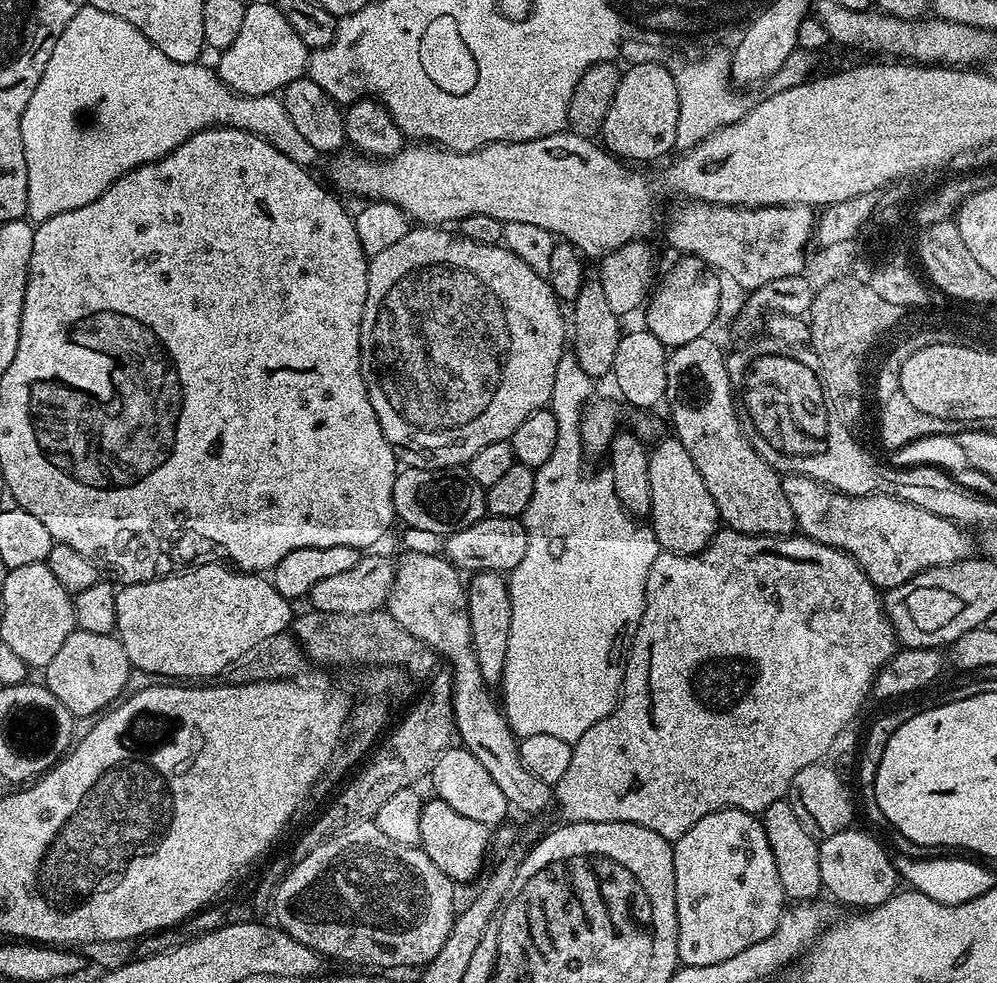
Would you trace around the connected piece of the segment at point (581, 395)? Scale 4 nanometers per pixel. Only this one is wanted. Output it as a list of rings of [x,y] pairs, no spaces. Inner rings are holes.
[[[565,354],[558,362],[550,401],[554,418],[558,418],[558,443],[554,445],[554,454],[550,454],[550,459],[547,462],[542,462],[542,466],[535,469],[534,498],[530,498],[530,506],[526,506],[522,517],[524,529],[528,535],[526,555],[507,577],[508,593],[512,603],[510,646],[506,646],[506,664],[498,685],[498,696],[502,701],[504,717],[508,720],[508,725],[511,726],[512,733],[517,738],[550,734],[551,737],[575,742],[578,738],[582,738],[582,734],[586,734],[586,730],[590,730],[590,726],[602,722],[602,718],[606,718],[606,714],[610,714],[616,708],[616,701],[620,698],[620,689],[624,686],[624,661],[628,645],[642,618],[644,595],[646,594],[646,574],[650,574],[650,566],[654,566],[654,558],[658,558],[658,554],[662,551],[651,526],[641,522],[637,517],[630,516],[622,506],[622,502],[618,502],[618,494],[614,494],[614,478],[611,471],[587,472],[584,469],[586,453],[584,443],[580,441],[580,415],[593,399],[592,384],[594,384],[594,377],[586,374],[586,370],[582,370],[582,366],[578,364],[574,355]]]

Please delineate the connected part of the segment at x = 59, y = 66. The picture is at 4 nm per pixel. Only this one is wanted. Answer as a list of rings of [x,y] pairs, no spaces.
[[[85,3],[70,18],[62,38],[54,42],[54,54],[42,70],[42,78],[22,110],[22,150],[26,154],[27,219],[49,220],[54,214],[66,214],[86,206],[101,196],[118,178],[130,170],[141,168],[170,154],[182,142],[207,128],[237,128],[262,137],[274,150],[282,150],[286,158],[300,164],[308,143],[290,122],[286,106],[279,95],[243,96],[220,81],[204,62],[174,62],[158,50],[126,18],[118,18],[106,10]]]

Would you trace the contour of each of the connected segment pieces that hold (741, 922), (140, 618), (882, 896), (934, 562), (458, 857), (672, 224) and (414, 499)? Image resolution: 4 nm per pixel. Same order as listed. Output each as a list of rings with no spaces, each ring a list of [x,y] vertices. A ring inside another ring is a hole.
[[[723,808],[717,812],[706,814],[682,838],[675,841],[672,849],[674,854],[674,874],[676,875],[676,917],[678,918],[678,954],[680,964],[684,966],[714,966],[714,962],[726,962],[726,958],[734,958],[734,954],[742,954],[746,946],[754,946],[754,942],[762,942],[774,934],[786,907],[786,897],[782,890],[782,882],[778,882],[778,866],[774,866],[774,854],[770,850],[770,842],[766,842],[766,830],[763,823],[753,813],[743,812],[737,808]]]
[[[209,562],[198,564],[171,576],[161,576],[159,580],[147,580],[141,584],[123,585],[116,593],[116,605],[118,606],[118,622],[116,623],[115,635],[120,637],[122,646],[126,650],[126,658],[132,663],[133,669],[138,672],[149,672],[158,674],[162,678],[176,678],[172,676],[216,676],[219,677],[226,669],[246,650],[254,650],[258,642],[266,642],[266,638],[274,638],[274,634],[288,632],[294,619],[293,601],[287,600],[272,585],[271,579],[260,574],[241,572],[231,566],[225,566],[220,562]]]
[[[853,826],[842,830],[838,834],[830,834],[819,841],[820,853],[818,854],[818,870],[822,870],[823,891],[829,892],[836,900],[849,904],[852,910],[867,910],[876,908],[886,902],[898,891],[898,875],[893,857],[888,856],[889,849],[879,844],[868,832],[859,832],[859,827]]]
[[[788,474],[783,481],[797,529],[814,542],[822,542],[854,558],[877,589],[897,588],[928,568],[967,560],[973,555],[974,540],[967,536],[969,533],[962,530],[961,525],[930,514],[930,510],[922,510],[892,496],[842,494],[805,476]]]
[[[435,798],[424,800],[419,847],[423,848],[430,862],[434,862],[434,866],[438,866],[438,870],[442,870],[442,874],[449,876],[453,882],[472,880],[476,872],[483,870],[484,855],[488,852],[488,832],[489,825],[454,814],[446,802]]]
[[[700,200],[680,203],[684,204],[676,204],[668,212],[669,246],[677,248],[677,253],[697,256],[725,281],[733,280],[743,290],[751,290],[774,282],[774,278],[803,273],[810,248],[808,240],[810,244],[818,219],[809,205],[735,208],[729,204],[704,204]]]
[[[404,466],[397,471],[394,482],[396,520],[399,523],[409,524],[420,532],[447,538],[453,532],[466,526],[474,526],[474,522],[484,519],[485,495],[485,489],[481,488],[478,482],[474,482],[474,478],[470,478],[467,470],[460,468],[433,470]]]

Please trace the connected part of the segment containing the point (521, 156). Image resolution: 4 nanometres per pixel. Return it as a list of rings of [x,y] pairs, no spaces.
[[[570,130],[555,132],[549,136],[534,138],[533,140],[486,144],[483,148],[478,149],[477,152],[449,152],[431,142],[412,142],[405,146],[401,152],[391,156],[389,160],[373,160],[370,156],[361,156],[359,154],[351,154],[352,156],[344,155],[336,154],[331,157],[332,180],[337,184],[335,187],[341,193],[353,192],[356,196],[365,196],[363,199],[368,202],[385,200],[394,206],[398,206],[409,218],[424,226],[444,226],[449,223],[447,220],[459,222],[462,218],[470,218],[470,214],[487,214],[490,218],[503,220],[505,225],[525,224],[526,226],[542,226],[542,230],[546,230],[561,241],[572,244],[580,253],[588,258],[590,256],[600,258],[609,252],[613,252],[616,248],[622,247],[623,244],[628,244],[631,240],[651,237],[651,232],[656,228],[655,186],[642,173],[635,172],[632,169],[635,167],[629,166],[623,159],[613,156],[611,152],[601,147],[595,139],[579,136]]]

